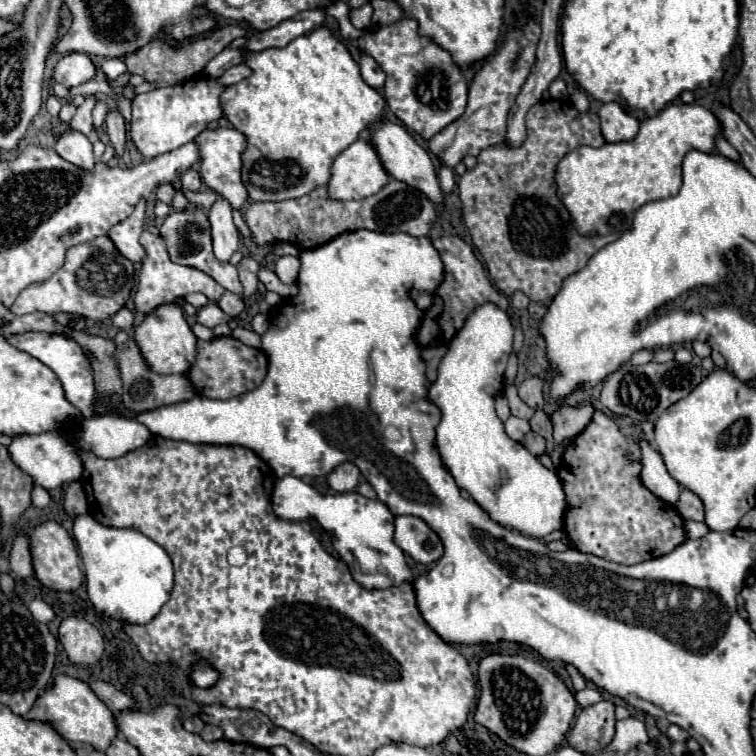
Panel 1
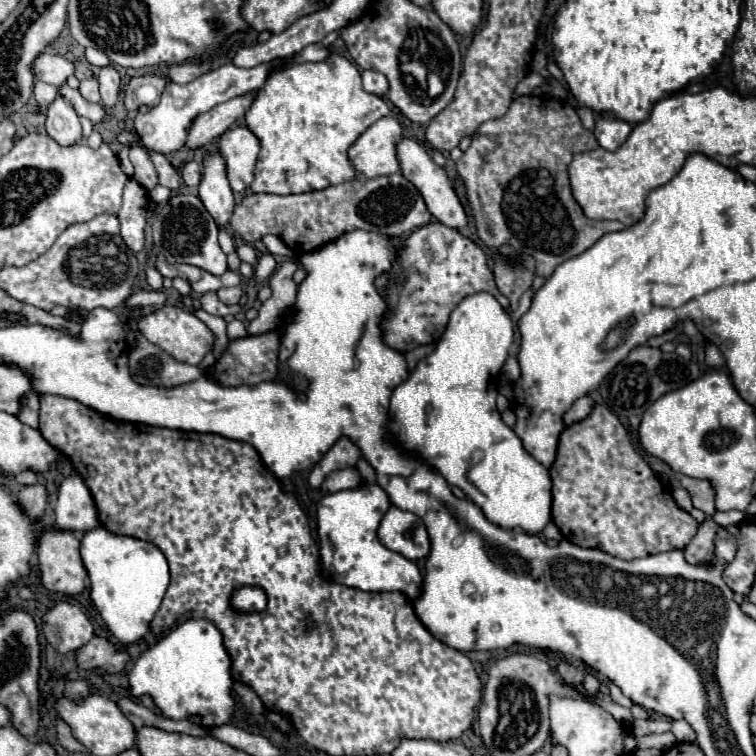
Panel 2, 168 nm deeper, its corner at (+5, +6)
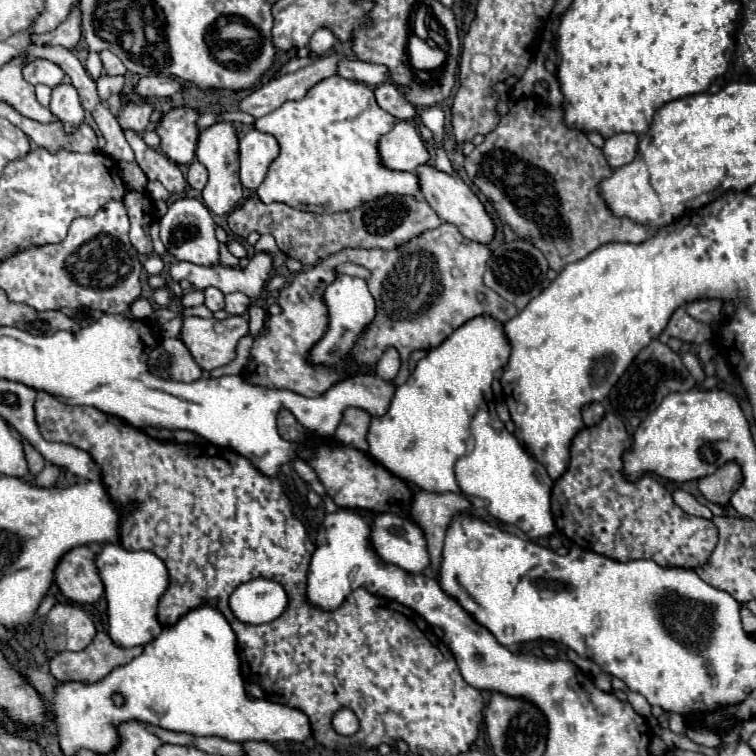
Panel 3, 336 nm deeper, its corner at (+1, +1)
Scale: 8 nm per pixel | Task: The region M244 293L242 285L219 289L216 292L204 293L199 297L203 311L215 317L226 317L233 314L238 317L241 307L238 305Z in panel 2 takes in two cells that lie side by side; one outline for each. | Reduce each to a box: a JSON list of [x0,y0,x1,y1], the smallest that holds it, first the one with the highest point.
[[216,285,244,305],[199,292,241,317]]

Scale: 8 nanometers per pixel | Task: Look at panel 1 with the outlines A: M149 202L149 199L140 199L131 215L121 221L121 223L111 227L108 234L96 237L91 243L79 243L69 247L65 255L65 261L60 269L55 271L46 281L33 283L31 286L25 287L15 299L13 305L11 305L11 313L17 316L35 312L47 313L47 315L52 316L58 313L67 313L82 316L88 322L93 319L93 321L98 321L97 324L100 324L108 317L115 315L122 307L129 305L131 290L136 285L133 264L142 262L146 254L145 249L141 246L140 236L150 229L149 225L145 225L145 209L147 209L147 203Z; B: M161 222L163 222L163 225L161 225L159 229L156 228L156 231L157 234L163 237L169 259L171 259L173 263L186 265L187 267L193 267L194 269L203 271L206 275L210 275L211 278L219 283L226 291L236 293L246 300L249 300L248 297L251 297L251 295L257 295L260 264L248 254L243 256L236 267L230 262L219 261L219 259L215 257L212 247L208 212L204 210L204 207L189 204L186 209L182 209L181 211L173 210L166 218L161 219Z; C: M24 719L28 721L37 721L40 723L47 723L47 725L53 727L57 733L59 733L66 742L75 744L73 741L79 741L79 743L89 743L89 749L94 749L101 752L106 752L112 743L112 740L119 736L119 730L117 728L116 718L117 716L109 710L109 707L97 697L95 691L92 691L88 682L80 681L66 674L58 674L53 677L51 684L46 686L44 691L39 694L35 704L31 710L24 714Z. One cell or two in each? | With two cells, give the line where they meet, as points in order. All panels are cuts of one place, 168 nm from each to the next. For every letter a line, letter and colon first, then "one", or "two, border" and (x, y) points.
A: two, border (108, 234), (114, 246), (133, 263)
B: two, border (236, 267), (239, 282), (243, 296)
C: one

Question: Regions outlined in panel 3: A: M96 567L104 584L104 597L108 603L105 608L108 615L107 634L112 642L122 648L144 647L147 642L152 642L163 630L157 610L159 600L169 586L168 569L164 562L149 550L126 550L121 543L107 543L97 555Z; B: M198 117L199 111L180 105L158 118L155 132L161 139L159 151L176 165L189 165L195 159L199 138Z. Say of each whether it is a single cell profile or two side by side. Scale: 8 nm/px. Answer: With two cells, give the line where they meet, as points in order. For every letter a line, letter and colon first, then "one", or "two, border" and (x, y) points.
A: one
B: one

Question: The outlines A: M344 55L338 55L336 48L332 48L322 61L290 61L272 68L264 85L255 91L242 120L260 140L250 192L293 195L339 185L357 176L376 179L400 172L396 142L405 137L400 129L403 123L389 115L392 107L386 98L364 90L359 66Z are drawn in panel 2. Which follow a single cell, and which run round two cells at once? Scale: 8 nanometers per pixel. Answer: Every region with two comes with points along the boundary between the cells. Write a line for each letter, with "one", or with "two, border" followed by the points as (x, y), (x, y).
A: two, border (389, 115), (382, 116), (374, 121), (348, 147), (346, 151), (347, 159), (357, 175)

